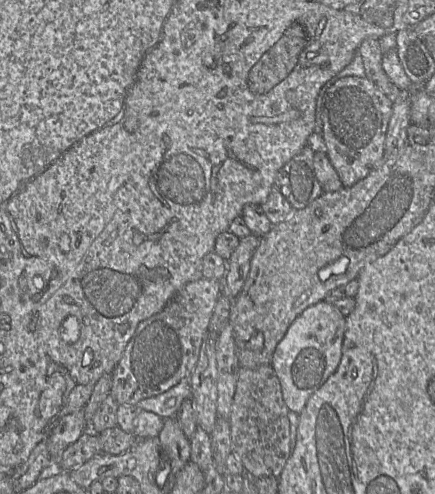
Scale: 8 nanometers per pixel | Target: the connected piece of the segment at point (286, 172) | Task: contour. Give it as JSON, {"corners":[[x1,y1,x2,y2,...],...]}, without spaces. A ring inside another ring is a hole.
{"corners":[[306,145,276,175,274,186,280,190,294,210,305,208,324,192,315,176,314,153]]}

